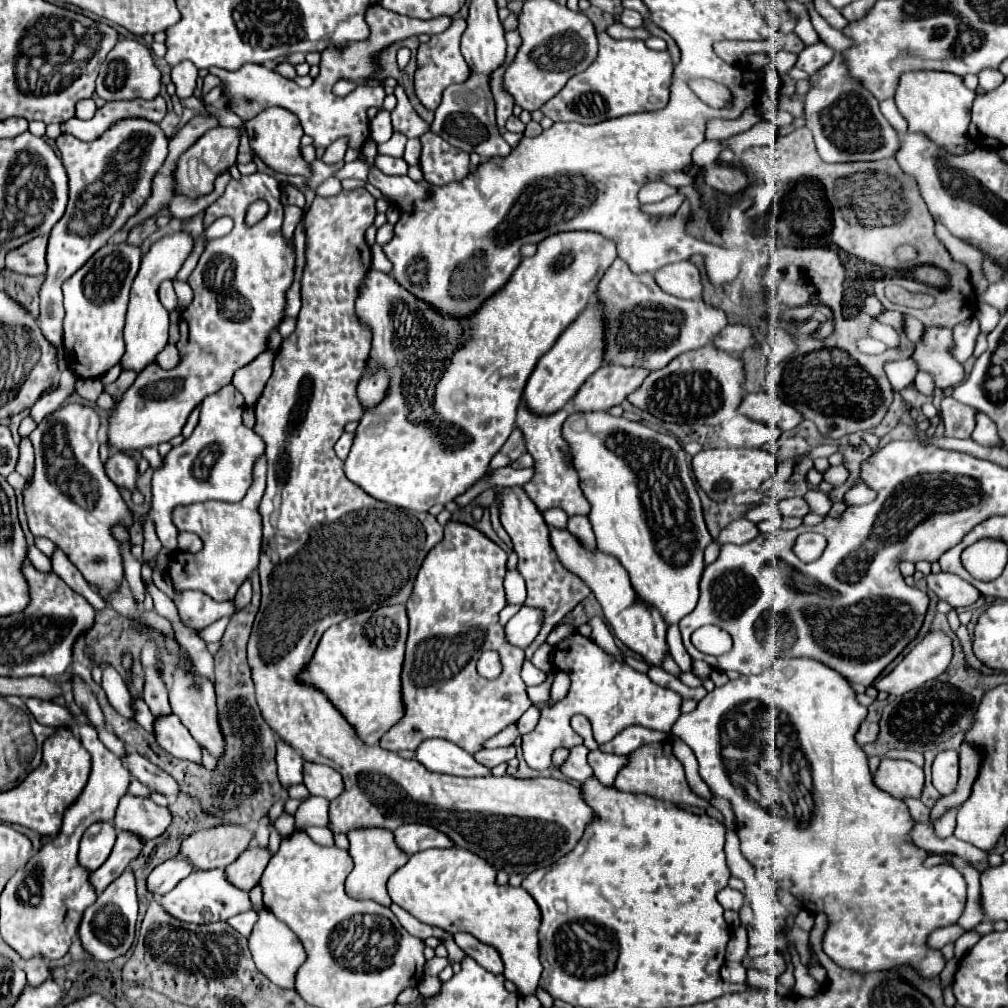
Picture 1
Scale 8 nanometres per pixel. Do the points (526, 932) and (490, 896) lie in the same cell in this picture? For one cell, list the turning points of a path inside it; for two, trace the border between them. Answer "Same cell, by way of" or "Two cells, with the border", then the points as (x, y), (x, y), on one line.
Same cell, by way of (508, 918)

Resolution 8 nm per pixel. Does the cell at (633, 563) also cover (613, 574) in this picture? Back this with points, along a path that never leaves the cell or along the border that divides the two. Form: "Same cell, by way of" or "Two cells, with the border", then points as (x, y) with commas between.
Two cells, with the border (597, 548), (620, 560), (623, 568), (626, 569), (627, 574), (630, 576), (630, 581), (638, 597), (643, 602), (658, 608), (668, 625)

